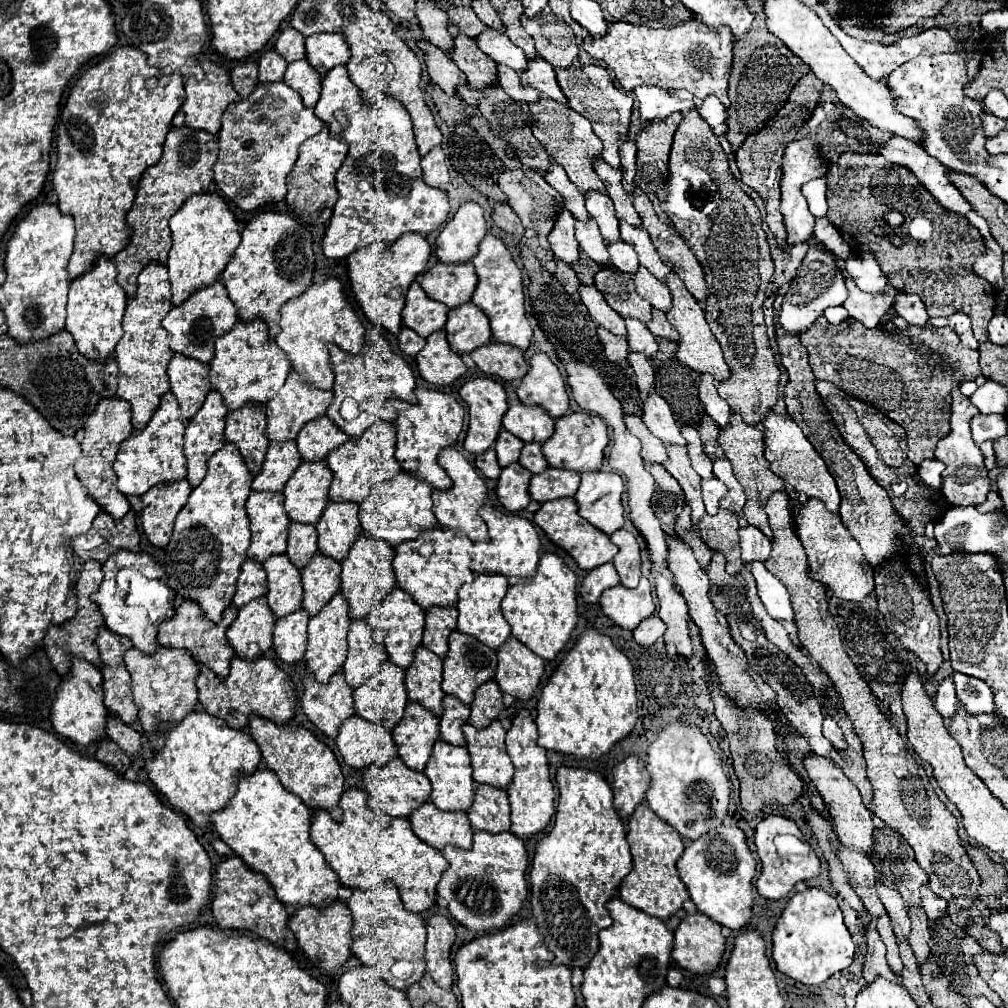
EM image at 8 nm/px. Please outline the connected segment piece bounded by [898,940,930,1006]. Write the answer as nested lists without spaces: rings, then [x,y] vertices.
[[[898,940],[898,942],[900,942],[900,956],[902,956],[902,962],[904,962],[902,982],[908,990],[908,994],[912,996],[912,1000],[918,1006],[922,1006],[922,1004],[930,1002],[930,996],[926,994],[926,988],[924,988],[924,982],[922,982],[922,976],[920,976],[920,964],[912,954],[910,944],[906,940]]]

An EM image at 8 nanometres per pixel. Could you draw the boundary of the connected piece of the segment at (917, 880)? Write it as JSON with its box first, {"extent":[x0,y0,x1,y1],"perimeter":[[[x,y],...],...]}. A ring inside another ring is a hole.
{"extent":[870,828,930,906],"perimeter":[[[874,828],[874,846],[872,846],[870,860],[874,862],[874,866],[880,874],[880,882],[884,886],[898,890],[908,906],[920,906],[920,888],[926,886],[930,878],[926,878],[924,870],[918,866],[918,862],[914,858],[914,850],[910,850],[910,844],[902,838],[902,834],[896,834],[892,828],[888,828],[888,830]]]}

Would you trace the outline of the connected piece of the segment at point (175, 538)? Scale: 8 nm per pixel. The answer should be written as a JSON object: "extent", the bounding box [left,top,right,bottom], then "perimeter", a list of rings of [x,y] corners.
{"extent":[164,442,252,622],"perimeter":[[[230,442],[224,444],[218,452],[214,452],[208,458],[208,472],[204,480],[192,490],[186,506],[178,512],[174,522],[172,538],[166,546],[166,560],[164,570],[168,574],[168,586],[176,592],[178,598],[190,598],[196,600],[202,606],[202,612],[212,622],[220,622],[220,614],[224,608],[230,606],[234,590],[236,590],[236,578],[240,574],[240,566],[246,560],[246,550],[250,544],[250,528],[248,528],[248,514],[246,514],[246,498],[250,494],[250,482],[252,474],[242,462],[242,454],[238,454],[238,448]]]}

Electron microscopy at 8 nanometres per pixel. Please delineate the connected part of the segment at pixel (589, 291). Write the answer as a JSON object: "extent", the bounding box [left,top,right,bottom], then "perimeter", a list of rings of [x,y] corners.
{"extent":[580,286,626,336],"perimeter":[[[580,286],[580,298],[586,304],[590,316],[596,320],[596,324],[600,324],[602,328],[610,330],[612,334],[618,336],[626,336],[626,326],[624,320],[620,318],[618,312],[614,312],[606,300],[602,298],[602,294],[594,288],[594,286]]]}

